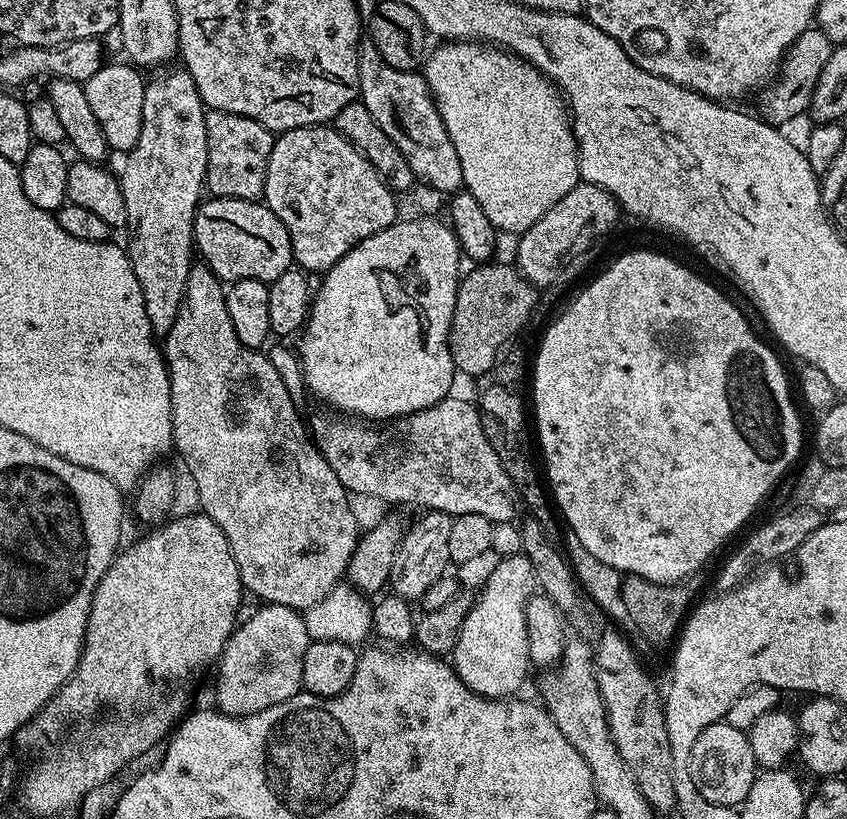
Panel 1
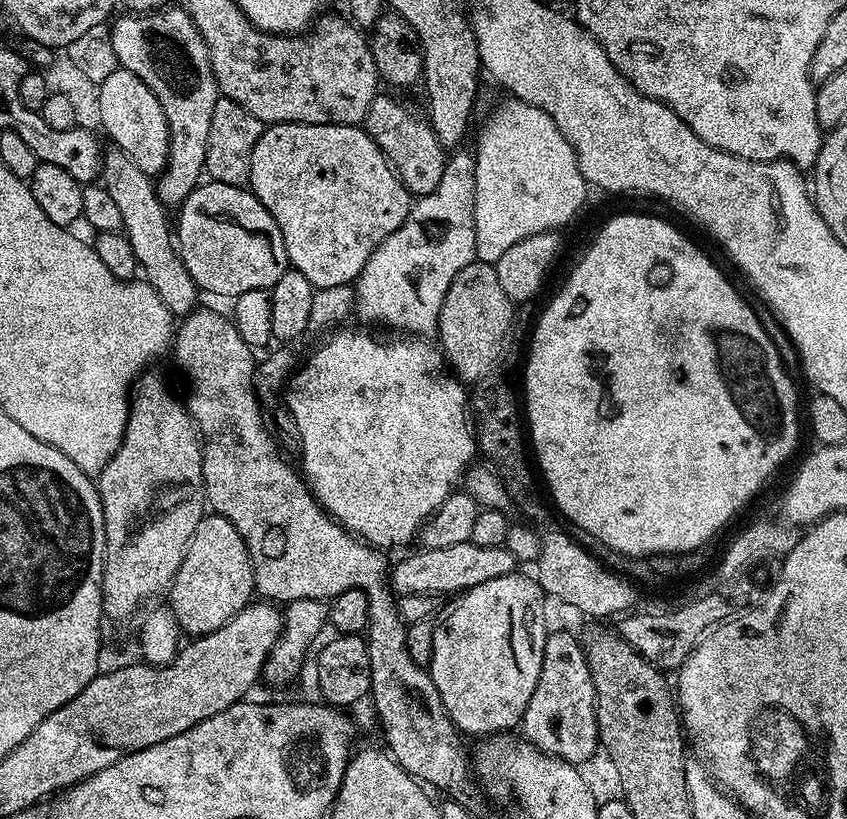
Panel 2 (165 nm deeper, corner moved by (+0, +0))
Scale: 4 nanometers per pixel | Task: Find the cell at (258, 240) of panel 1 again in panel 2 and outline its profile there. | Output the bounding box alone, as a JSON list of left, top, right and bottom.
[174,180,290,298]

